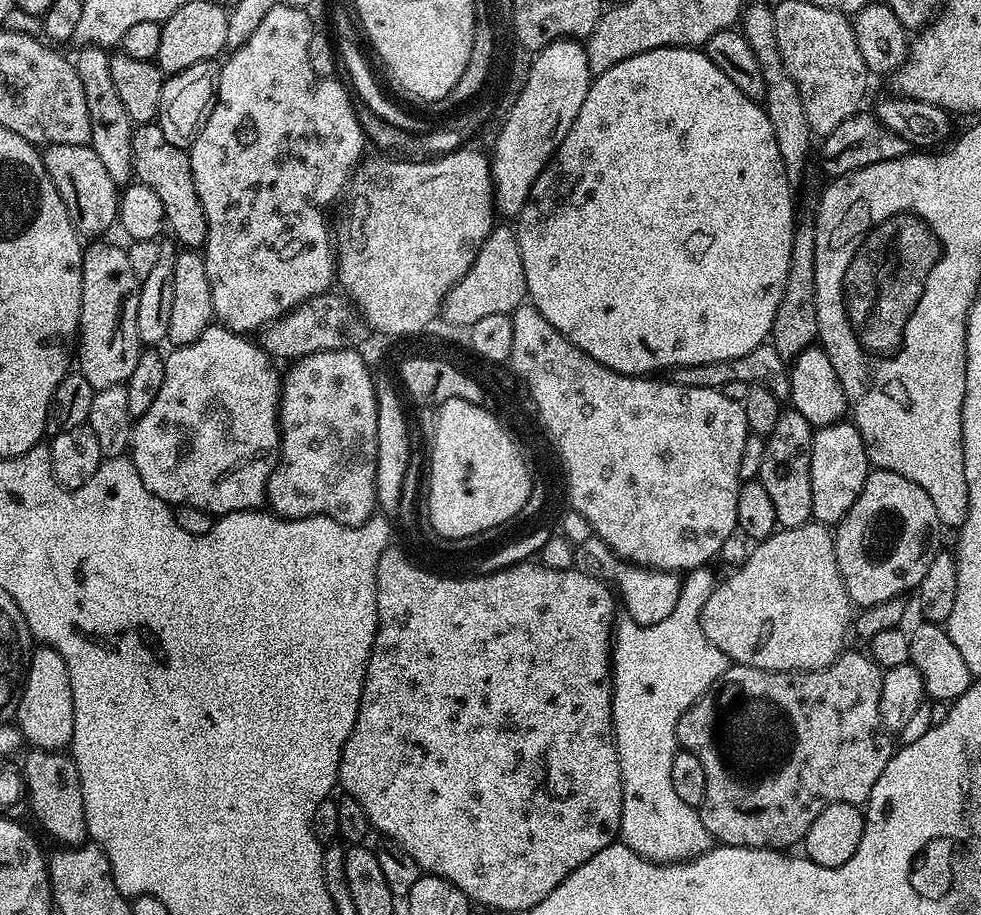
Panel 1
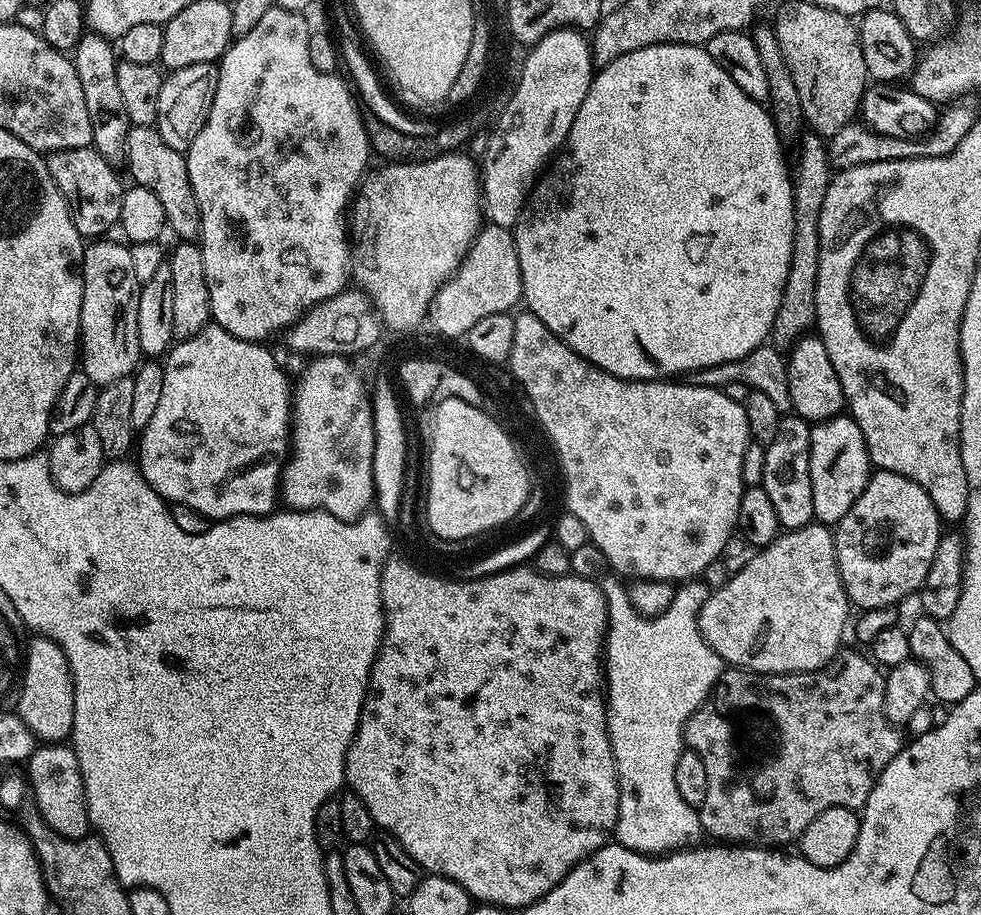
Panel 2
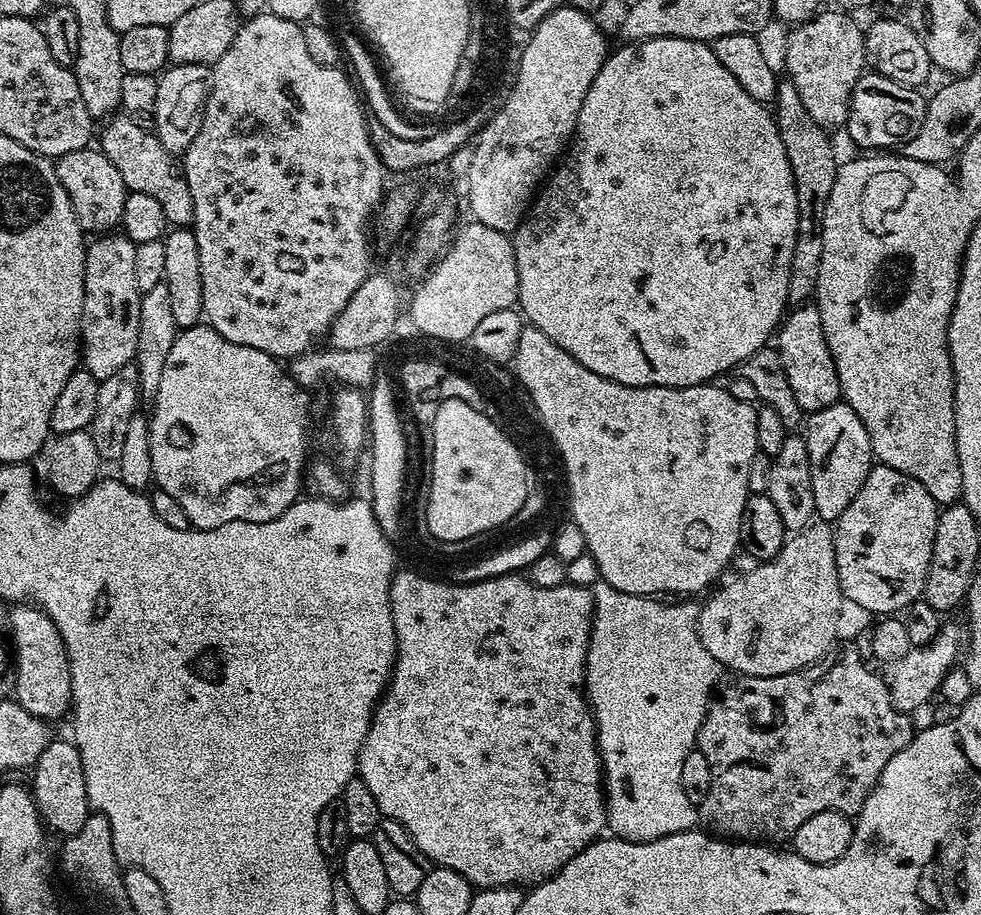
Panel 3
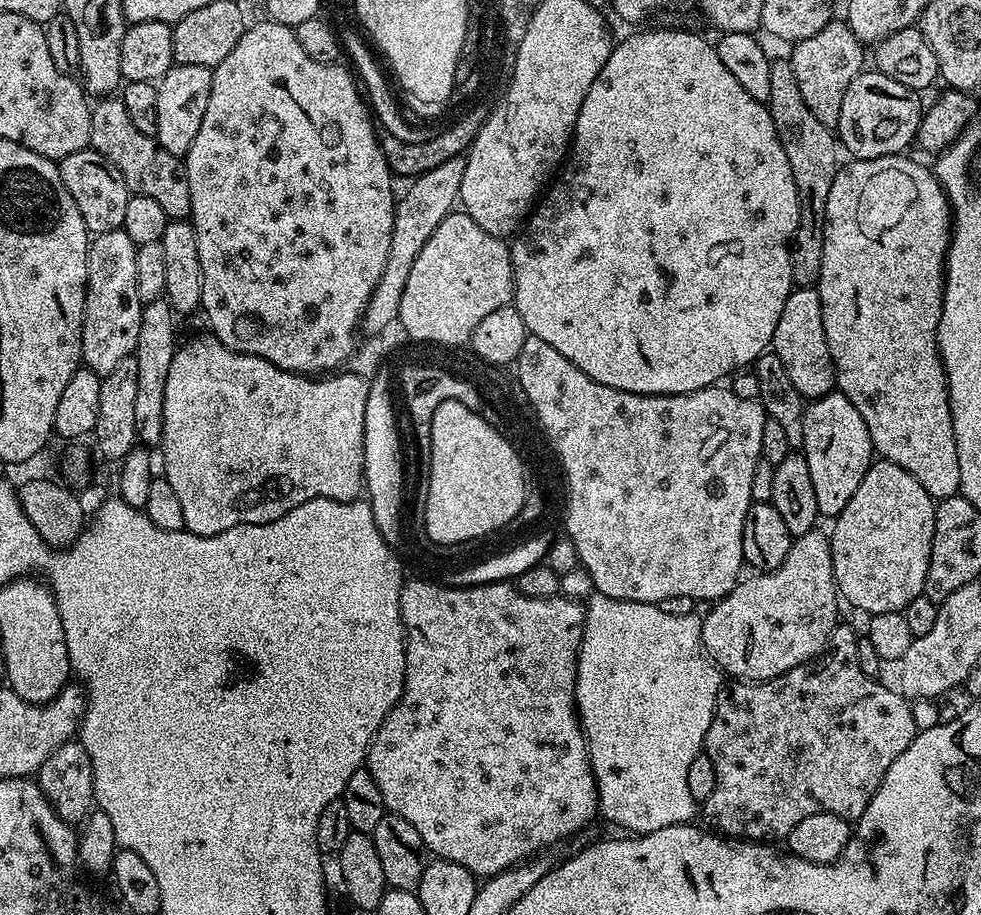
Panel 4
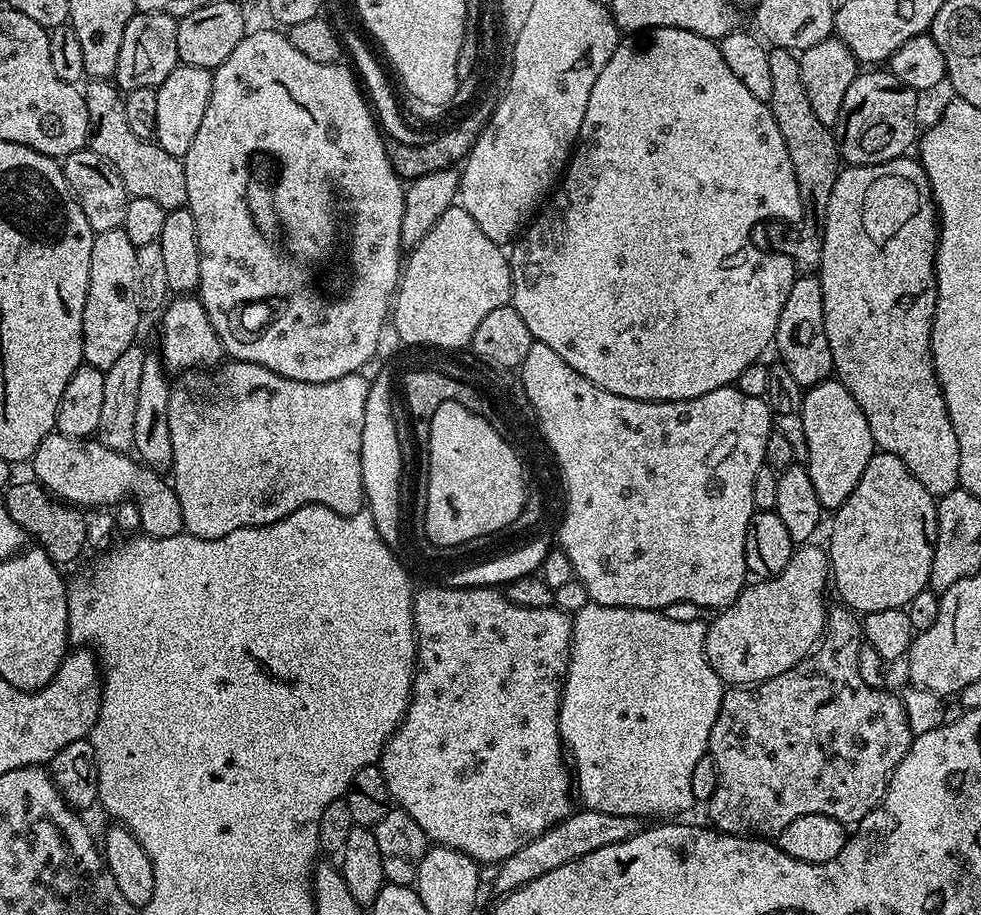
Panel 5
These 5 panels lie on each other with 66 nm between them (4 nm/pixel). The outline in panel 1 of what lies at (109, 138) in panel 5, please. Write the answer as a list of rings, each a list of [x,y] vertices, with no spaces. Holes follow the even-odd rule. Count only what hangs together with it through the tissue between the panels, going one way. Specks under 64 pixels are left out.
[[[159,123],[141,124],[132,133],[132,171],[139,183],[150,186],[162,202],[167,231],[176,235],[175,243],[188,250],[203,249],[208,237],[206,214],[194,190],[194,174],[190,170],[190,158],[187,151],[174,142],[166,142]]]

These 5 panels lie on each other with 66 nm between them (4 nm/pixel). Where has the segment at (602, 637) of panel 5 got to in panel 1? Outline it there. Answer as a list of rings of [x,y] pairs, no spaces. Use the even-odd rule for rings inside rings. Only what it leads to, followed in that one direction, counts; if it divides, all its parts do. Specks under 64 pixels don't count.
[[[694,568],[683,577],[678,606],[662,622],[639,624],[624,618],[614,628],[612,734],[616,737],[622,782],[619,839],[655,864],[690,860],[710,847],[699,811],[678,798],[670,779],[674,754],[678,751],[676,727],[682,714],[730,667],[728,656],[706,638],[700,625],[700,612],[718,583],[710,569]]]

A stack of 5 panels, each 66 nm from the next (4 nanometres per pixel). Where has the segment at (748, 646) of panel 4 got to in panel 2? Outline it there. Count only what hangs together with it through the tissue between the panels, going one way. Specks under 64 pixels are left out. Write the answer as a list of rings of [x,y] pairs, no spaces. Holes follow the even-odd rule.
[[[813,522],[794,528],[791,530],[781,531],[773,544],[767,548],[759,549],[732,577],[729,578],[728,584],[724,584],[720,589],[709,591],[708,601],[700,607],[700,633],[708,645],[724,659],[725,665],[749,672],[763,672],[765,674],[787,674],[789,672],[813,672],[823,668],[825,664],[831,662],[836,657],[837,652],[841,651],[842,644],[840,639],[844,636],[844,627],[848,624],[848,608],[850,601],[844,583],[838,570],[836,561],[836,538],[833,529],[829,525]]]

